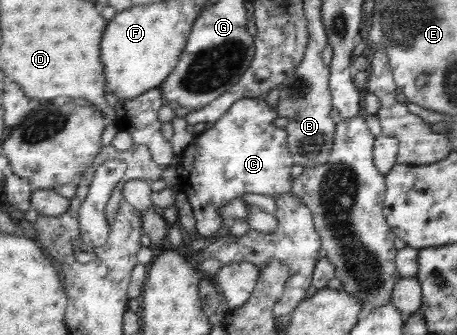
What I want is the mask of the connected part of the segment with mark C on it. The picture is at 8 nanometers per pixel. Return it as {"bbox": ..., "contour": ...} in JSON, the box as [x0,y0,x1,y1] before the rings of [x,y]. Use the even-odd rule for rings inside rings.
{"bbox":[175,97,294,237],"contour":[[[265,97],[243,98],[235,102],[230,110],[223,113],[212,130],[206,130],[195,136],[185,148],[175,167],[175,188],[187,196],[187,202],[193,209],[197,232],[201,236],[211,237],[228,232],[223,219],[219,218],[220,209],[229,202],[242,198],[247,194],[263,194],[275,199],[280,195],[292,193],[293,176],[291,168],[294,162],[288,145],[288,133],[283,128],[277,128],[274,120],[279,113],[269,106]]]}

